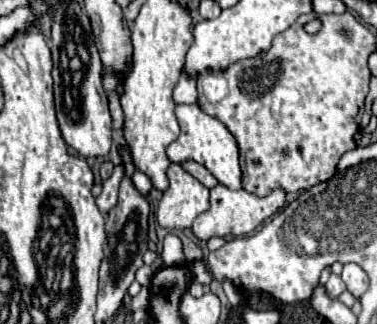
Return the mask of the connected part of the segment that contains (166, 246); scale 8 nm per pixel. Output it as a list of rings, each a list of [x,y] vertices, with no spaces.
[[[167,235],[163,241],[163,251],[161,257],[165,261],[165,265],[175,265],[179,261],[183,261],[183,249],[181,249],[181,239],[177,235]]]

